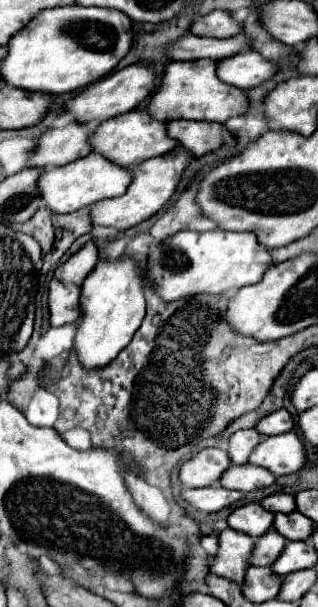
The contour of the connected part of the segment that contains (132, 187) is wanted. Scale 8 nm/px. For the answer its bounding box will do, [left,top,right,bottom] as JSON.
[91,147,191,231]

